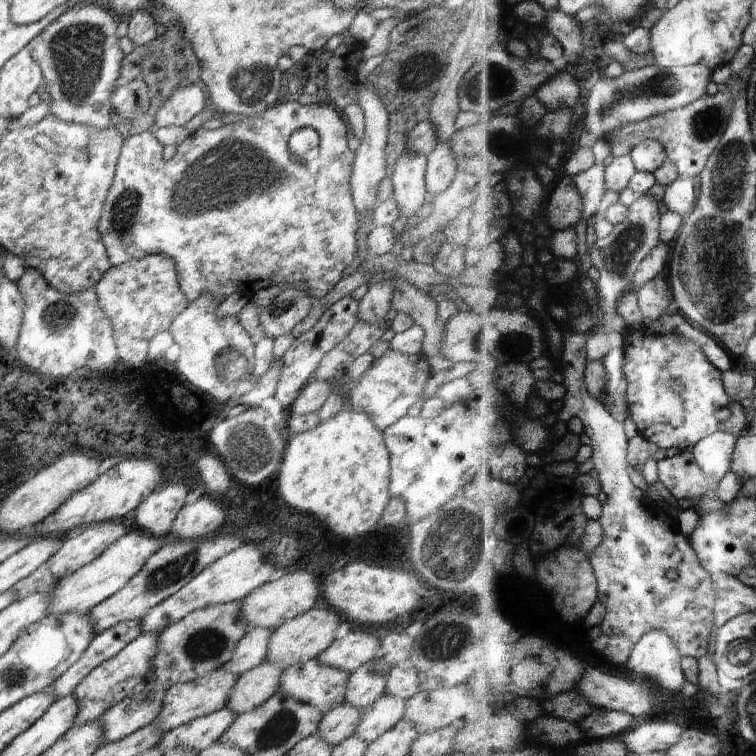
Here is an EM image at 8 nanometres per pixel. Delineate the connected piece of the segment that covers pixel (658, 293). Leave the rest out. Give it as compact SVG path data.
M656 278L650 286L644 286L640 290L640 306L648 320L660 320L664 314L668 314L672 300L672 286L664 278Z

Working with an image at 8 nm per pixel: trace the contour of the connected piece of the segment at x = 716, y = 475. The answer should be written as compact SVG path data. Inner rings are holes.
M720 432L705 440L706 442L700 441L694 448L696 460L704 468L704 472L712 476L712 482L716 480L716 484L720 484L726 478L726 474L732 470L734 452L740 438L730 432Z

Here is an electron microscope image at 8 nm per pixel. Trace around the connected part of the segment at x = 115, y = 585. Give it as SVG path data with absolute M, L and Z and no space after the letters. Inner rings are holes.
M140 528L131 530L113 542L92 562L85 564L74 574L63 578L51 592L49 614L88 614L97 604L122 590L123 586L144 566L146 559L162 547L162 540Z

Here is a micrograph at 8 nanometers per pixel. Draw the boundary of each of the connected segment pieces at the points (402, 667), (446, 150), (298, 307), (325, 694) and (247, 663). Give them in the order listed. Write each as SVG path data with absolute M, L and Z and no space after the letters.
M410 660L397 664L387 674L386 694L406 701L422 690L419 686L420 678L420 672Z
M437 143L436 148L426 156L425 187L430 194L444 192L457 175L457 164L449 144Z
M294 288L284 290L278 294L269 306L261 307L259 321L268 337L275 339L283 334L295 331L298 323L301 323L311 312L314 300L306 291Z
M318 659L306 660L281 672L278 692L309 704L325 715L345 700L349 674L320 665Z
M253 628L236 643L232 658L222 666L233 675L240 676L266 660L267 644L274 629Z

